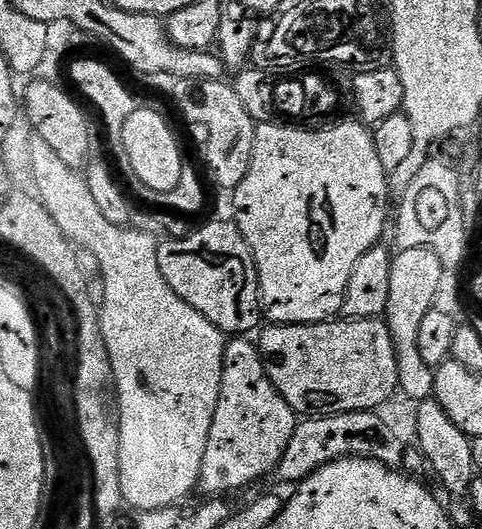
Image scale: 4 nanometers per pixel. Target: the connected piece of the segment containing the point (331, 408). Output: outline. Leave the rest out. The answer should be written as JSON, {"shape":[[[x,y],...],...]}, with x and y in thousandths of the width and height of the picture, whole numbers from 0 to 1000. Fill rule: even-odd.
{"shape":[[[730,599],[654,614],[560,611],[541,629],[552,707],[612,783],[645,790],[780,777],[828,737],[822,656],[799,605]]]}

